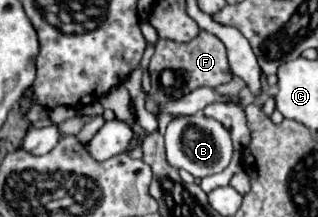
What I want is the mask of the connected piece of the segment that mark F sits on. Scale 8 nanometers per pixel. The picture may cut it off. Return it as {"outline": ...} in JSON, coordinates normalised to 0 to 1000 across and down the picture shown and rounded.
{"outline":[[[629,143],[623,171],[610,171],[591,198],[503,180],[472,272],[472,346],[478,346],[478,410],[465,429],[465,465],[509,484],[566,456],[623,401],[686,401],[730,364],[730,327],[711,272],[711,217],[679,161],[654,143]]]}

